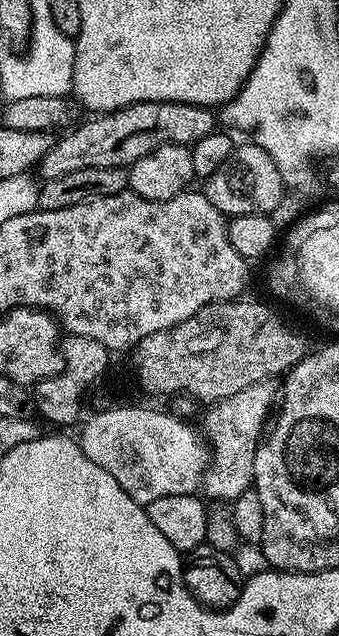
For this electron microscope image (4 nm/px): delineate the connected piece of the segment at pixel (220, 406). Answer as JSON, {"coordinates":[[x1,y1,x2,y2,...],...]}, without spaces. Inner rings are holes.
{"coordinates":[[268,382,246,386,246,390,238,390,228,398,215,401,205,414,202,432,210,445,210,463,204,472,202,492,209,501,231,502,238,498,238,494,253,487,252,467,256,448,273,415,274,401,278,396,277,389,275,392,272,386]]}

